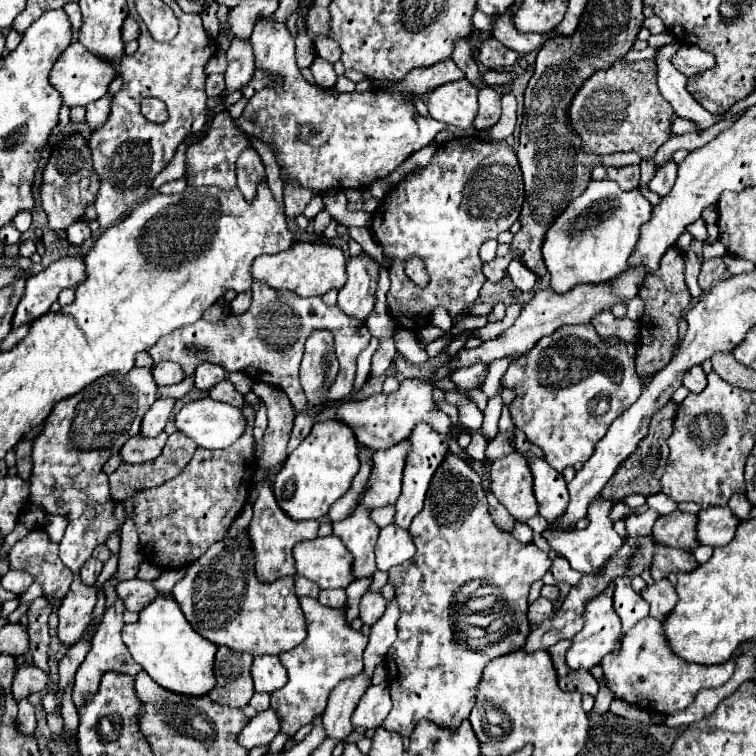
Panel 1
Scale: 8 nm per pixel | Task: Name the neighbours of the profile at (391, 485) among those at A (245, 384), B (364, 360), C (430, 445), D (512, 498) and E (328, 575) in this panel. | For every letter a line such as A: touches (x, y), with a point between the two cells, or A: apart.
A: apart
B: apart
C: touches (403, 469)
D: apart
E: apart

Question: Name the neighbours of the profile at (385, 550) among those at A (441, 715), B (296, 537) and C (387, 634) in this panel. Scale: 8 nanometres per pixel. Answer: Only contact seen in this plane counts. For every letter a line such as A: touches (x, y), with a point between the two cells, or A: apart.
A: touches (408, 558)
B: apart
C: apart

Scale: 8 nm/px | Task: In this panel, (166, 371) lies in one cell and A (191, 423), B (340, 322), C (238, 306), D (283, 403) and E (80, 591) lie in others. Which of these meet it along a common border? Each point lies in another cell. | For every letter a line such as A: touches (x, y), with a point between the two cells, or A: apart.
A: apart
B: touches (174, 362)
C: apart
D: apart
E: touches (153, 377)

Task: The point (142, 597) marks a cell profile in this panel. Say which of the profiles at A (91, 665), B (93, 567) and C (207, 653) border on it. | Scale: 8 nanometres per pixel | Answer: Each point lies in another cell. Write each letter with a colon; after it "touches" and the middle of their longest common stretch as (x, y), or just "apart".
A: touches (123, 602)
B: apart
C: touches (149, 603)

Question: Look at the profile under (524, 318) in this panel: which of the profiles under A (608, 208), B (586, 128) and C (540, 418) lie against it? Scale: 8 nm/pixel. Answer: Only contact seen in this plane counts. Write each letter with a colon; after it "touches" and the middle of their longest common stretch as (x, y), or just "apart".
A: touches (586, 284)
B: apart
C: touches (552, 334)

